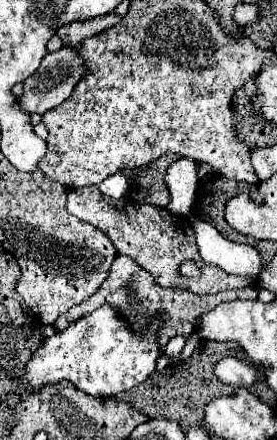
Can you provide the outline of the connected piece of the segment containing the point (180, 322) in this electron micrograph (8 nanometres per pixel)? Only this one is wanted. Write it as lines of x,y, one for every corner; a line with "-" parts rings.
116,256
116,260
110,266
108,278
102,282
102,286
98,288
96,294
92,294
92,298
88,298
86,302
78,304
76,308
70,308
66,314
62,314
56,320
56,330
64,330
68,328
72,322
76,322
82,316
92,314
96,308
100,306
114,306
122,312
124,318
128,320
140,320
142,326
146,326
146,320
156,314
156,316
164,316
164,324
160,326
160,346
166,346
168,340
176,334
194,334
196,328
200,326
200,318
210,312
212,308
216,308
222,302
230,302
230,300
256,300
258,298
258,286
252,288
242,288
242,290
226,290
226,292
218,292
216,296
198,296
192,294
190,290
180,290
180,288
162,288
154,282
154,278
140,268
134,260
130,260
128,256

